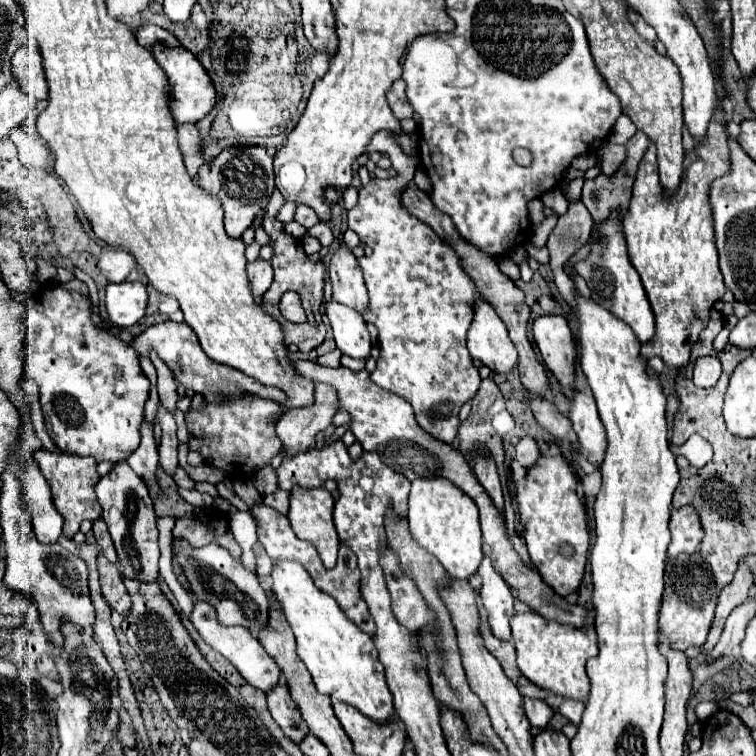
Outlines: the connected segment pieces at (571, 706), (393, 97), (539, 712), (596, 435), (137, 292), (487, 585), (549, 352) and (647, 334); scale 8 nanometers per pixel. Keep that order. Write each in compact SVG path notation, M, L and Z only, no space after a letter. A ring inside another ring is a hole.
M565 699L559 707L559 712L570 722L579 725L583 715L583 703Z
M397 79L391 87L391 93L387 95L389 99L389 105L395 113L397 119L407 119L407 117L413 117L413 107L411 103L407 101L407 95L405 95L405 81L403 79Z
M525 699L523 707L525 707L525 713L527 713L531 725L537 729L545 729L549 719L553 717L553 709L541 699Z
M575 393L571 411L569 411L569 419L573 421L573 429L577 433L581 449L587 453L589 463L599 467L605 457L607 437L605 437L605 427L597 413L595 399L587 397L583 393Z
M123 281L123 283L111 283L107 285L105 293L105 307L109 321L119 327L135 325L143 315L147 307L147 289L139 281Z
M485 557L479 575L483 577L481 587L481 605L487 613L487 621L491 627L491 633L501 641L511 641L511 627L509 621L515 615L513 609L513 595L509 585L503 581L503 577L493 569L491 559Z
M543 315L533 323L533 337L547 369L555 375L561 387L575 383L575 339L561 315Z
M615 213L607 223L601 225L599 233L601 233L603 241L591 243L589 257L585 261L575 263L575 269L587 281L593 301L599 303L601 307L605 307L607 311L611 311L621 321L625 321L635 331L637 339L641 343L647 343L655 333L655 319L653 319L653 311L651 311L651 305L647 301L645 289L641 285L639 273L635 271L635 267L631 265L631 261L627 257L627 245L623 239L621 223L615 219Z

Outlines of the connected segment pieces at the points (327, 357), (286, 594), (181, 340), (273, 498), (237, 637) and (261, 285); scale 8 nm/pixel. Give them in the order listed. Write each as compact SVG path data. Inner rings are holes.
M333 349L333 351L329 351L329 353L325 353L325 355L321 355L319 359L317 359L317 363L319 365L323 365L323 367L339 367L339 359L341 359L341 351L339 349Z
M279 561L273 567L273 593L283 605L283 613L297 639L297 655L307 665L319 693L357 707L371 721L385 725L395 719L393 695L385 681L385 671L377 659L373 639L363 633L339 609L337 601L323 595L311 581L309 573L295 561Z
M165 321L165 323L153 325L145 333L141 333L139 337L135 337L135 341L131 343L131 347L135 347L139 355L147 355L151 349L155 349L159 353L159 357L173 371L175 381L181 383L187 389L193 389L193 391L203 393L203 397L207 401L215 401L213 397L241 397L243 391L251 391L255 395L263 397L263 399L273 399L279 405L285 405L285 397L283 397L283 393L279 389L275 389L275 387L263 387L255 379L247 377L245 373L241 373L241 371L237 371L233 367L227 367L227 365L221 365L221 363L209 359L203 353L201 345L199 345L199 339L195 337L195 331L187 323Z
M277 489L275 493L265 495L265 497L263 497L263 503L269 505L269 507L273 507L273 509L277 509L279 513L285 515L285 513L289 511L289 493L283 491L283 489Z
M195 601L189 619L191 619L193 627L199 631L199 635L205 639L205 643L211 645L215 651L219 651L223 657L227 657L251 685L267 691L267 689L273 689L279 683L281 669L277 667L275 659L269 653L265 653L265 649L261 647L261 643L257 641L257 637L249 629L243 629L243 627L237 627L237 625L235 627L219 625L217 611L207 601Z
M255 259L253 263L247 263L247 273L249 273L253 297L257 301L261 301L261 297L265 295L265 291L271 287L271 281L273 281L271 263L263 261L263 259Z

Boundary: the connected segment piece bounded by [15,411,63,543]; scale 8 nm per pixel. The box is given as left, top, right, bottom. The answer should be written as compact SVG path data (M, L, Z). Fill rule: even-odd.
M25 411L23 413L23 433L21 433L21 451L19 451L19 465L15 467L15 475L19 477L21 481L21 489L23 489L23 505L27 505L27 511L29 511L29 517L31 517L31 525L33 525L33 531L37 535L39 541L43 543L55 543L61 535L61 527L63 527L63 517L59 515L59 511L55 509L53 501L51 501L51 487L49 483L45 481L43 473L39 471L39 465L33 457L35 451L43 449L41 441L37 439L35 435L35 429L33 429L33 423L31 423L31 413Z

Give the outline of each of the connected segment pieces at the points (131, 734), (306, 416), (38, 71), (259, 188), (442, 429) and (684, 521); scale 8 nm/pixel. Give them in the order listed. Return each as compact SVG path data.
M120 723L119 738L123 745L125 745L127 748L134 748L137 744L136 733L134 729L123 723Z
M317 385L317 393L315 393L315 403L311 407L303 407L303 409L289 409L283 413L283 417L277 423L277 435L283 441L285 453L287 457L293 457L301 451L307 451L311 447L315 447L315 435L325 431L327 427L331 427L333 415L339 411L339 399L337 399L337 391L331 385Z
M29 43L17 49L17 53L11 59L11 71L15 79L19 81L21 89L35 101L47 99L47 81L41 65L41 55L35 47Z
M239 145L225 147L213 161L199 169L197 183L201 189L219 197L225 209L225 231L229 237L241 237L243 231L253 223L255 215L261 211L261 203L267 203L275 183L273 183L273 157L265 153L261 145Z
M401 175L391 179L371 179L367 185L361 185L359 203L347 213L349 227L365 245L373 249L373 255L359 259L369 291L369 309L365 311L365 321L375 323L381 345L377 369L371 373L371 379L379 387L407 399L415 409L417 423L429 435L445 443L453 443L461 425L459 409L463 403L471 401L481 383L479 371L465 347L465 335L473 317L473 301L479 297L479 293L475 283L467 277L467 273L463 273L455 251L443 243L437 233L429 229L429 225L421 223L403 209L401 193L407 189L407 183L409 181Z
M693 505L673 509L669 519L669 531L671 531L669 557L677 557L681 551L693 553L703 539L703 527L699 523L697 509Z

